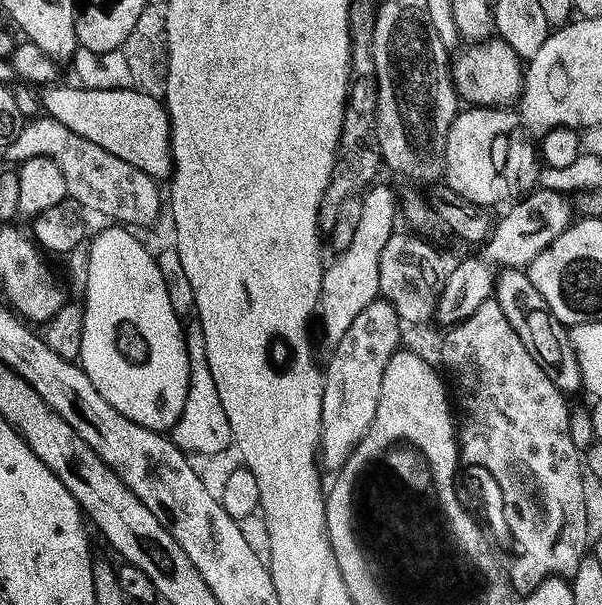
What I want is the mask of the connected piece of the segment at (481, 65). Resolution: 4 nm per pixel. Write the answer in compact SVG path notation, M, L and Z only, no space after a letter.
M492 36L485 42L473 42L462 47L459 55L454 55L450 63L451 79L455 82L455 90L464 103L471 106L501 106L510 107L518 99L523 89L525 66L505 44L503 39Z

